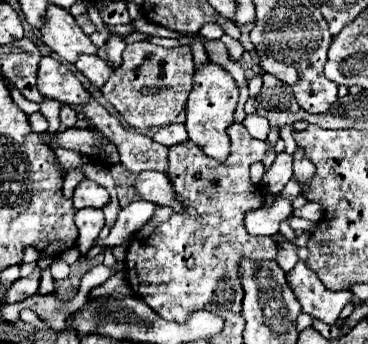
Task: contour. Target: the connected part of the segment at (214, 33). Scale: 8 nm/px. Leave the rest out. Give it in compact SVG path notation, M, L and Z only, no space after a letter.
M216 23L205 24L200 30L199 34L209 40L218 40L223 34L223 30L220 25Z

